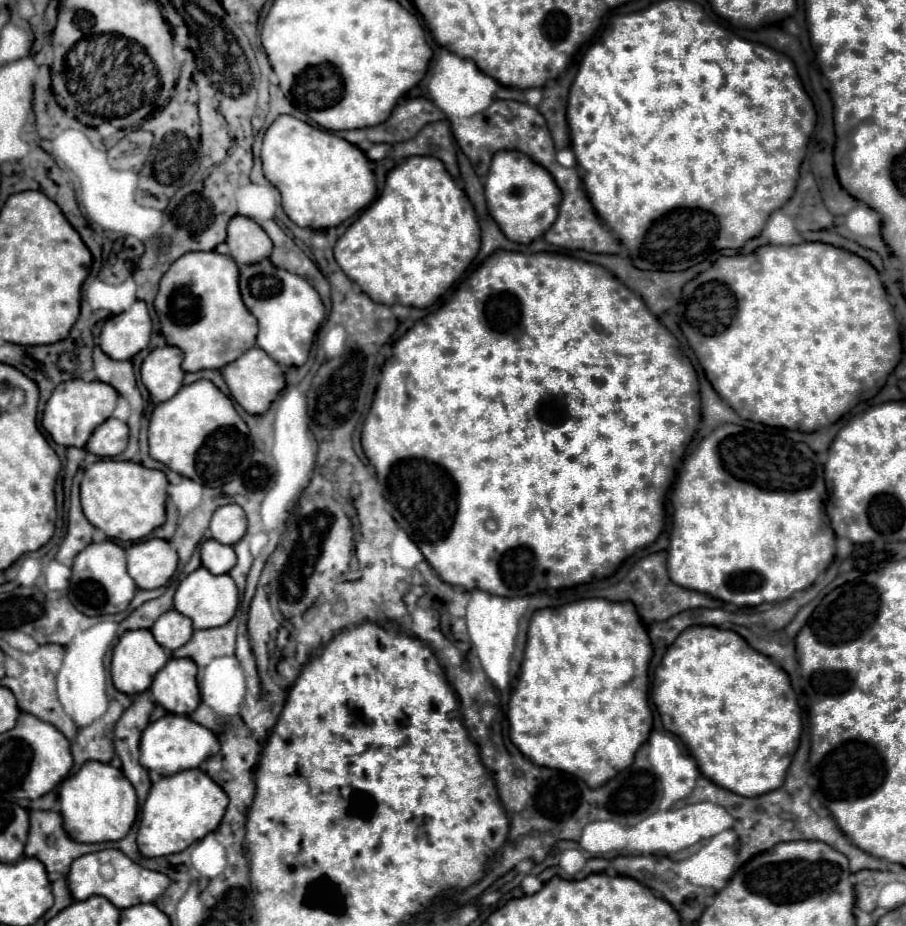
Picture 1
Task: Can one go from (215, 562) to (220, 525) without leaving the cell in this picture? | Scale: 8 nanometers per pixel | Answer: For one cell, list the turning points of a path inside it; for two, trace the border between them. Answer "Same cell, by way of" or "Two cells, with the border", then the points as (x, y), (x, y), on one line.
Two cells, with the border (207, 537), (215, 539), (215, 541), (218, 541), (219, 543), (221, 543), (221, 545), (233, 546)

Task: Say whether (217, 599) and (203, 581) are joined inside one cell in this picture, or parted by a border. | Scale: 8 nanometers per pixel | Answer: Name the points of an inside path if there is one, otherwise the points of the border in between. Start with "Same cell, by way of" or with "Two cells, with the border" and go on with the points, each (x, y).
Same cell, by way of (212, 591)

